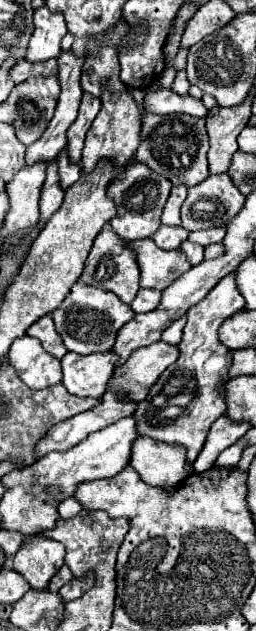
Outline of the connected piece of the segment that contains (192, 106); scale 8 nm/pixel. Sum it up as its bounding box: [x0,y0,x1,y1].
[142,88,208,116]

